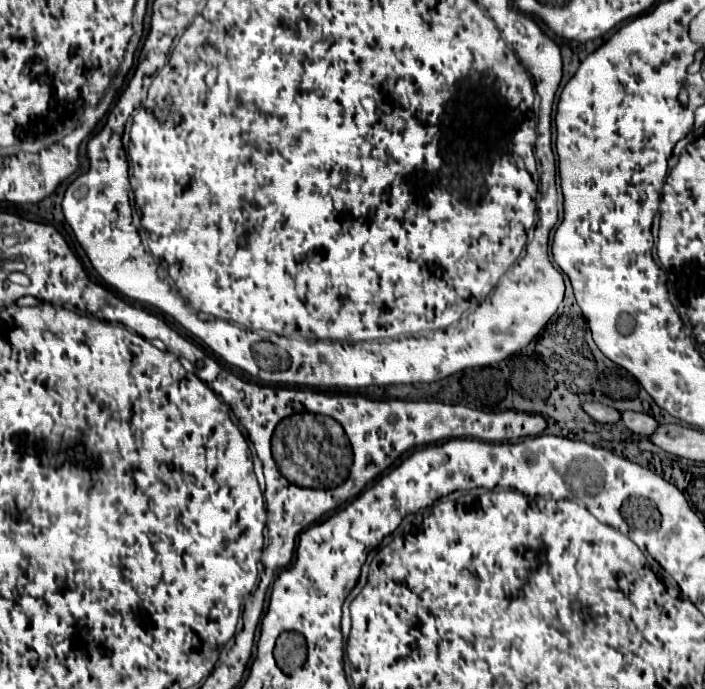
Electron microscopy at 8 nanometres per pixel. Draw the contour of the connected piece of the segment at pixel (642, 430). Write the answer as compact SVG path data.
M620 412L620 416L622 416L620 422L622 422L630 432L642 434L642 436L646 436L648 432L652 432L652 428L656 428L656 424L658 424L652 416L640 414L640 412Z

